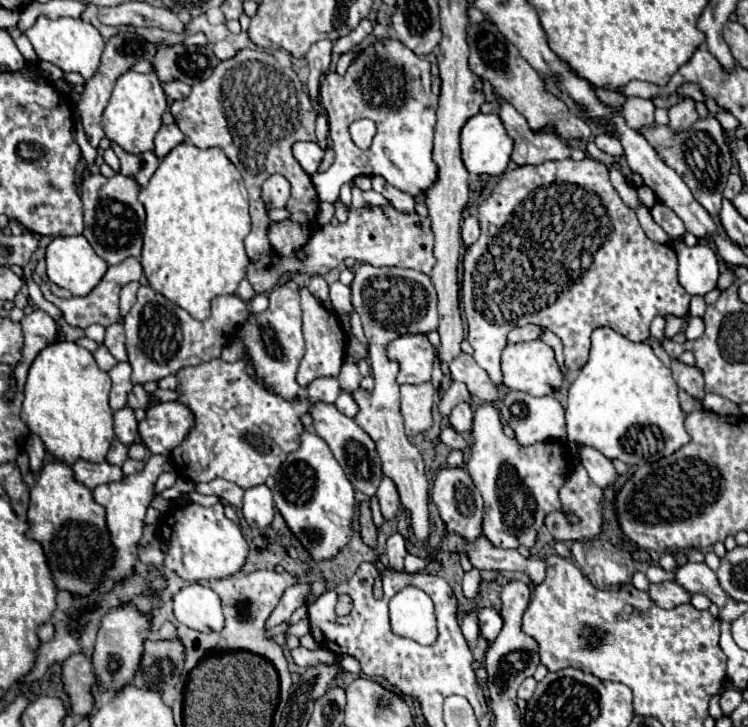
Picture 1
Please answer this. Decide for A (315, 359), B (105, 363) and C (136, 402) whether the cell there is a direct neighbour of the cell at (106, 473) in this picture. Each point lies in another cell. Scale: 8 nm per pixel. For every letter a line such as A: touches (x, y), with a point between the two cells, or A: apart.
A: apart
B: apart
C: apart

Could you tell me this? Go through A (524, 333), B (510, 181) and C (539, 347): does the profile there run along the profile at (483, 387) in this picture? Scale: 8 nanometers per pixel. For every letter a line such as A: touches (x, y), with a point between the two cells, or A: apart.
A: apart
B: touches (485, 370)
C: touches (505, 386)

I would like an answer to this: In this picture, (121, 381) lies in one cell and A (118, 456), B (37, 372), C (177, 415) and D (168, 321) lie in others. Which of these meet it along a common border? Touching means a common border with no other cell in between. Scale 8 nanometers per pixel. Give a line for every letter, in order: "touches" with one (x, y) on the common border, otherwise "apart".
A: apart
B: touches (109, 392)
C: apart
D: touches (131, 372)

